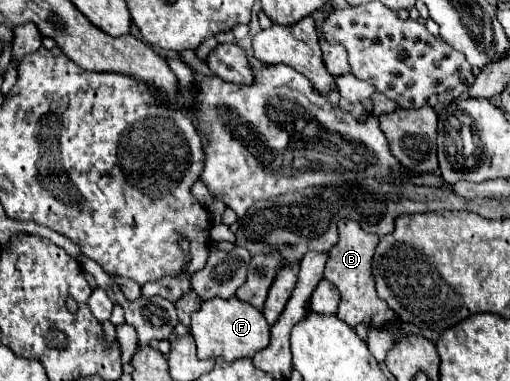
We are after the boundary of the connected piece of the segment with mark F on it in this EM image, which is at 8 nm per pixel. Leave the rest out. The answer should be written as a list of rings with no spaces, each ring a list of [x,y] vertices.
[[[214,297],[210,301],[204,301],[200,311],[192,315],[190,333],[198,347],[198,359],[222,357],[228,363],[244,357],[254,357],[254,353],[262,351],[270,343],[270,325],[266,323],[264,315],[254,305],[240,301],[238,297]]]

